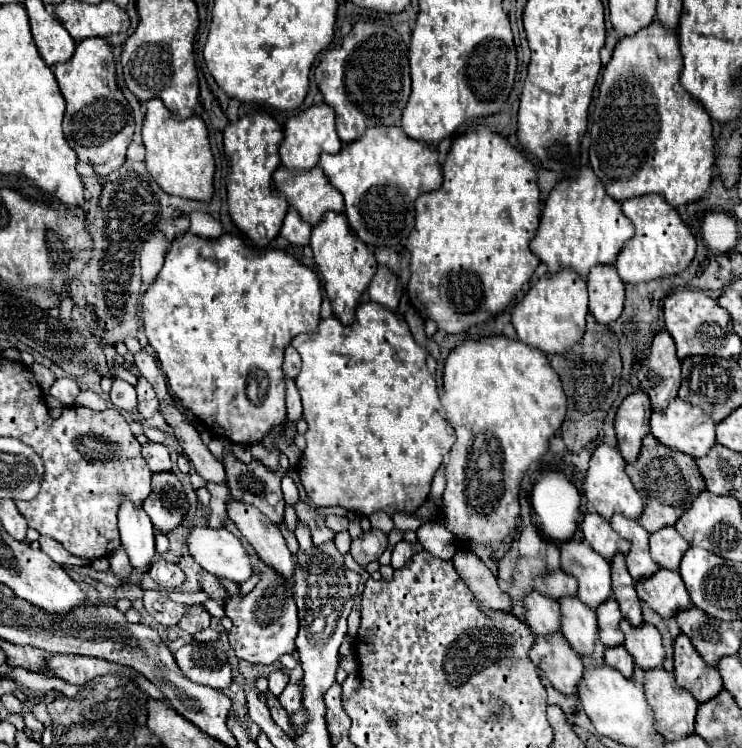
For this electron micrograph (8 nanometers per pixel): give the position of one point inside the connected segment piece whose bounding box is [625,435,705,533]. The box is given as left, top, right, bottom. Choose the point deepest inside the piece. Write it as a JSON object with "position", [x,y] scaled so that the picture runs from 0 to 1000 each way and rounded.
{"position":[900,642]}

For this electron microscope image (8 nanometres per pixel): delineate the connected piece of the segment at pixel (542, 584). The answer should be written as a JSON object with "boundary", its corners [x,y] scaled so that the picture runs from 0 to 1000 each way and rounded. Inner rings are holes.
{"boundary":[[[756,761],[748,766],[737,766],[735,771],[721,774],[721,790],[743,798],[743,801],[756,801],[756,798],[775,798],[778,795],[778,774],[767,771]]]}

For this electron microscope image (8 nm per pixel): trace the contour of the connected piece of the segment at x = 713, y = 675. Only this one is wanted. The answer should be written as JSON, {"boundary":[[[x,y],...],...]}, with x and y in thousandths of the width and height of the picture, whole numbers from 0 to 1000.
{"boundary":[[[920,846],[910,854],[910,908],[918,918],[931,924],[942,940],[961,934],[974,921],[966,894],[945,881]]]}

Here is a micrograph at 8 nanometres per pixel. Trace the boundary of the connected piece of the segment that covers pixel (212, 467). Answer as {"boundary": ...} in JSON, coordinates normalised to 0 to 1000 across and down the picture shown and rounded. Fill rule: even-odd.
{"boundary":[[[239,541],[230,544],[217,544],[214,547],[217,555],[222,557],[222,563],[230,568],[230,574],[236,576],[239,587],[247,595],[249,611],[255,614],[255,619],[263,624],[263,630],[279,643],[279,646],[303,646],[303,627],[301,619],[295,619],[284,603],[271,592],[265,574],[247,557],[247,552],[241,549]]]}

